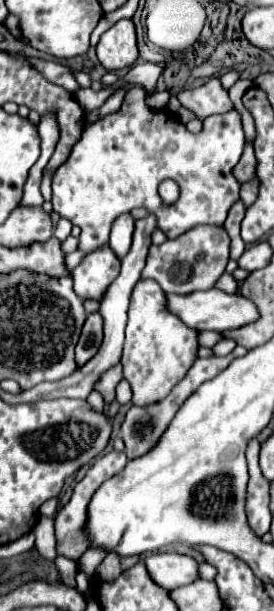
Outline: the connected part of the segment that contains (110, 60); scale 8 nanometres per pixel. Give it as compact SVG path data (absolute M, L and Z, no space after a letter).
M119 20L101 36L97 44L97 58L105 70L129 68L135 64L137 56L133 20Z

